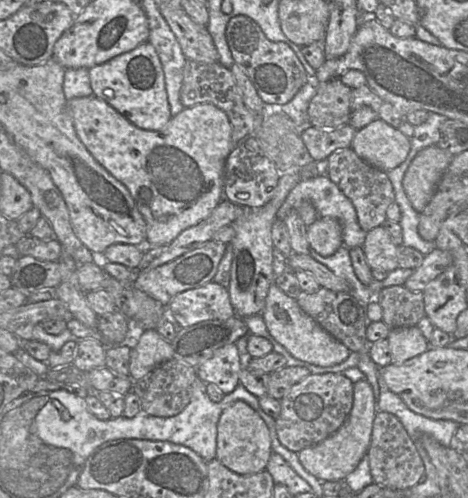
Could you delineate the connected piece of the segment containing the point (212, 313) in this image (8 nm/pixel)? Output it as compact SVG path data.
M215 281L177 294L166 308L179 327L226 320L235 315L227 288Z

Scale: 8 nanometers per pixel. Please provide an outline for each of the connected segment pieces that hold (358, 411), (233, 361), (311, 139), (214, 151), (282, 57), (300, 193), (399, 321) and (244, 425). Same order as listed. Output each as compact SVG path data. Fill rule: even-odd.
M367 380L356 382L353 389L353 405L347 419L331 436L297 453L302 466L320 481L343 481L366 456L377 412L371 384Z
M235 344L226 345L196 367L197 378L205 384L213 384L225 395L234 391L240 384L239 375L244 362Z
M350 125L334 128L303 128L301 137L308 155L314 161L327 160L336 150L351 148L351 143L357 129Z
M94 95L68 101L77 136L87 150L112 176L123 183L146 223L145 250L171 242L183 230L210 216L223 198L226 160L235 146L227 114L213 104L202 103L173 116L161 130L144 130L132 124L107 102Z
M237 15L231 18L225 37L234 63L242 66L264 103L284 105L308 81L308 74L295 51L287 43L270 41L249 17Z
M327 174L310 179L303 179L288 194L284 203L277 213L277 220L284 221L291 210L297 210L302 203L309 202L317 210L320 217L337 219L342 225L342 238L344 245L350 249L363 246L367 232L364 231L357 221L355 208L351 200L346 197L338 186L330 180Z
M403 285L381 289L375 294L373 302L377 302L381 306L381 321L391 329L416 326L419 321L426 317L423 293L411 291Z
M243 401L234 402L220 415L217 424L215 459L240 475L253 475L266 470L271 454L269 429L261 416Z

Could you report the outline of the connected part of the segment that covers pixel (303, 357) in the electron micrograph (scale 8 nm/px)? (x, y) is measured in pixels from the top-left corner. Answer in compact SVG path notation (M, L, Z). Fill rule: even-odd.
M272 283L269 288L261 315L272 339L282 345L291 356L298 360L316 366L327 367L340 364L351 353L343 343L307 315L300 308L295 298L286 295L275 283Z

